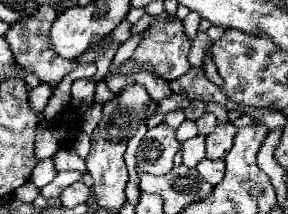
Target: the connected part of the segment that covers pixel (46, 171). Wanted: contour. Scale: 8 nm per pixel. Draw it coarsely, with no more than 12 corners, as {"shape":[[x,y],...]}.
{"shape":[[52,158],[37,163],[30,181],[39,189],[57,175]]}

